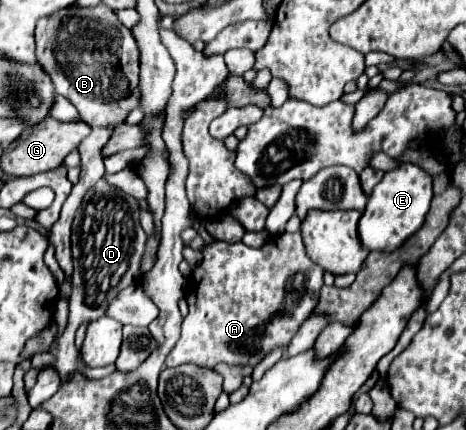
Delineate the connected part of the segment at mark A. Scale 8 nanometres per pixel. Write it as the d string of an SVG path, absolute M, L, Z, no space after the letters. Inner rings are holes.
M282 233L272 237L260 249L244 243L204 243L202 263L192 271L186 287L190 313L182 321L182 337L166 357L166 367L196 363L212 369L216 363L228 365L258 365L260 359L274 347L286 347L300 325L310 317L318 303L318 293L324 269L306 257L300 233Z

